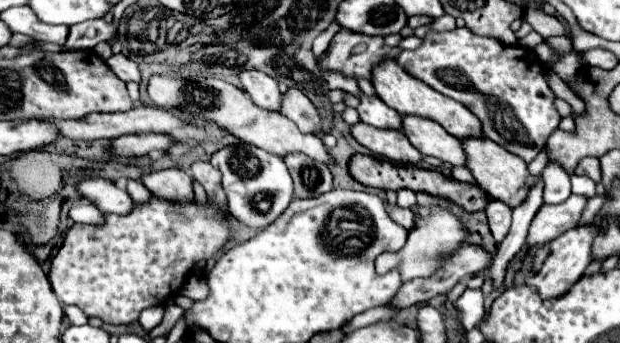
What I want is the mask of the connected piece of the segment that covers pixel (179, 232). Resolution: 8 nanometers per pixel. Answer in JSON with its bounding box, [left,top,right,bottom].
[49,195,233,325]

